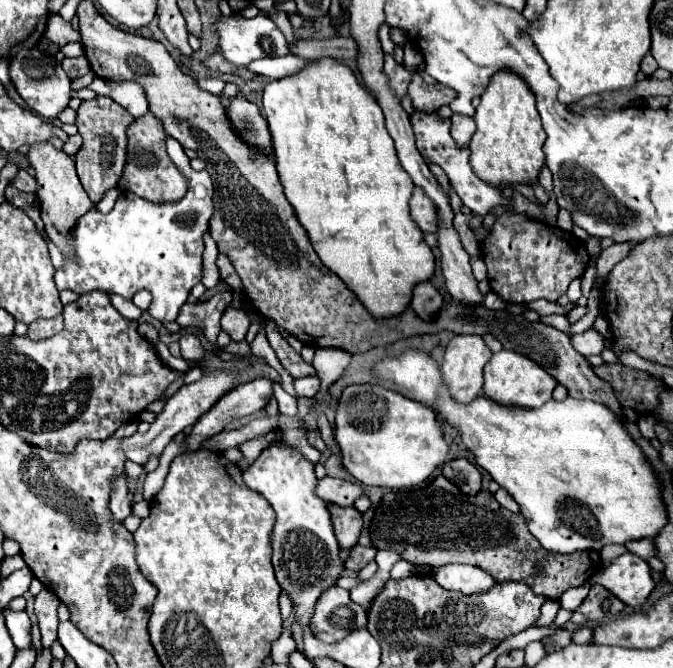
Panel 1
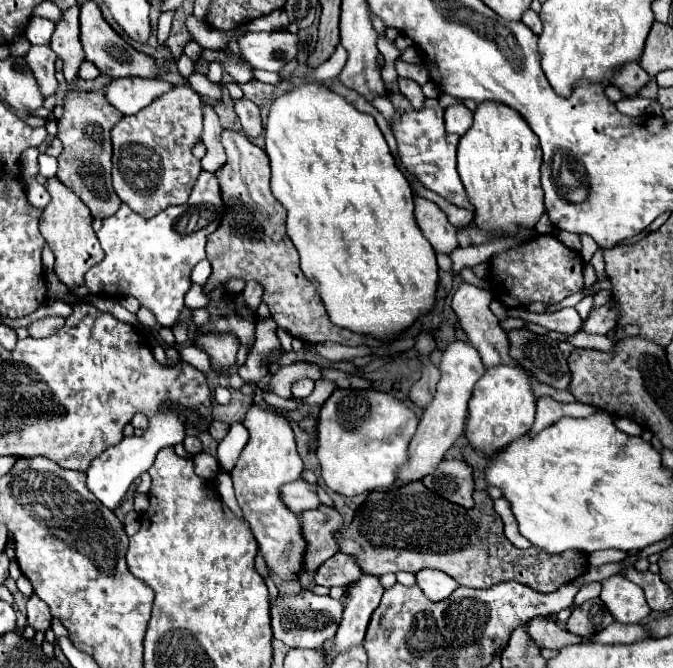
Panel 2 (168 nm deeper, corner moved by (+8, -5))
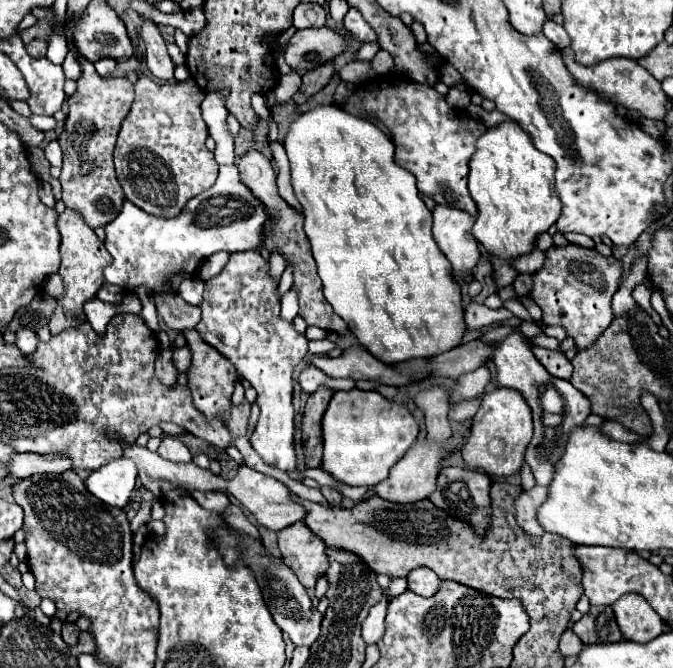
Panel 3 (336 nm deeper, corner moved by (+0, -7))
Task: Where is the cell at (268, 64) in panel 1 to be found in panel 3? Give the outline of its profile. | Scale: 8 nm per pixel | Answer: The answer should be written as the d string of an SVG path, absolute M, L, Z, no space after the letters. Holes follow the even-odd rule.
M364 43L364 45L360 45L360 49L358 51L354 51L352 55L350 55L350 61L370 61L374 55L376 55L376 51L380 49L380 45L376 43Z

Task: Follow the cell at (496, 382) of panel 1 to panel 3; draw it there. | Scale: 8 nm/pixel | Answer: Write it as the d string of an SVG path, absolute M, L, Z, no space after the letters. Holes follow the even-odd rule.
M496 387L494 391L482 397L480 409L472 419L470 437L462 447L462 457L470 469L506 477L520 469L530 439L532 439L532 411L528 403L524 403L520 391Z

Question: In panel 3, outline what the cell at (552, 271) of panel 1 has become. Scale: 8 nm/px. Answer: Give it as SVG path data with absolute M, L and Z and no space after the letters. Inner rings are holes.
M576 245L552 247L546 251L544 265L532 275L530 297L544 311L544 325L562 325L576 341L576 349L586 349L612 323L612 295L618 289L620 261L606 259L594 249Z

